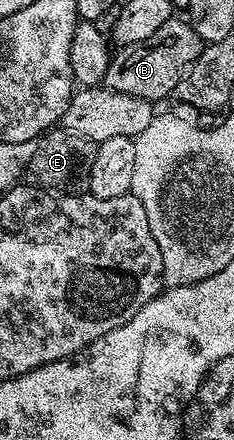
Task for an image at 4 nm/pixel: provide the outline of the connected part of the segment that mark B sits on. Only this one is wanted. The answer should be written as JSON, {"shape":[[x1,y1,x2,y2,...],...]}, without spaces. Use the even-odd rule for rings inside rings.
{"shape":[[174,18,163,22,163,26,159,26,159,30,151,34,151,38,128,45,124,51,117,50,112,53,103,81,104,87,123,94,131,94,135,98,160,102,164,96,165,99,172,97,175,86,199,58,202,47,203,42,199,34,195,34,188,19]]}

